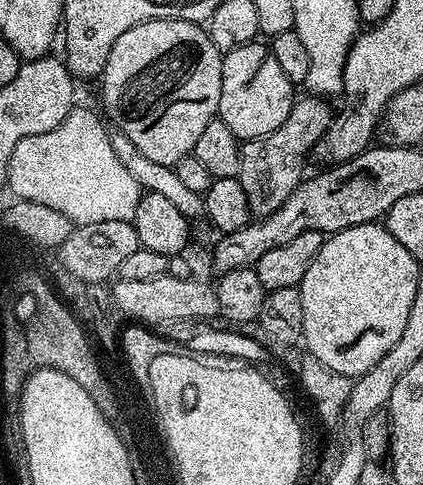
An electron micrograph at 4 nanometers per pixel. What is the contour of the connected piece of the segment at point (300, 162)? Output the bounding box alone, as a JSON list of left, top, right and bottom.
[237,96,333,219]

